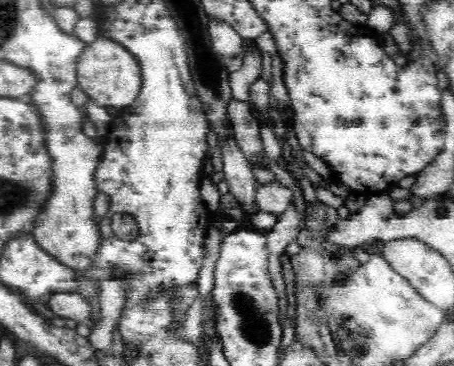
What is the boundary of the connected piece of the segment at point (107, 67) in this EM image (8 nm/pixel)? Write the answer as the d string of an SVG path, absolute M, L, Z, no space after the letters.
M103 37L88 43L75 65L77 85L88 95L90 101L107 109L119 111L131 105L139 93L141 74L139 64L123 46Z

